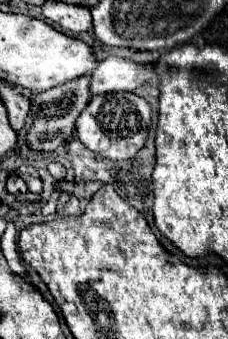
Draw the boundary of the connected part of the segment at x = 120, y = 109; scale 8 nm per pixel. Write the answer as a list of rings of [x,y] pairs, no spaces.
[[[106,93],[90,99],[86,109],[76,119],[76,137],[96,155],[106,159],[130,159],[134,157],[144,141],[150,125],[150,105],[136,93]]]

